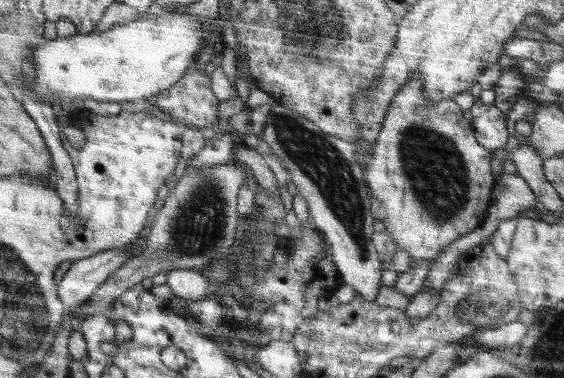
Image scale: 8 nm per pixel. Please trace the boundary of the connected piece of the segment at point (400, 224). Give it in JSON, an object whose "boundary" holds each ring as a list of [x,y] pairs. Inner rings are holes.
{"boundary":[[[413,76],[413,80],[405,84],[404,88],[397,92],[395,98],[391,100],[391,104],[388,108],[388,116],[384,120],[381,132],[379,133],[381,140],[372,146],[374,148],[372,157],[363,165],[364,179],[371,192],[371,196],[372,194],[376,196],[382,204],[384,215],[381,222],[383,222],[386,227],[386,231],[383,232],[391,236],[391,238],[397,242],[401,250],[407,250],[411,255],[410,269],[417,263],[424,263],[425,259],[434,261],[435,256],[437,256],[441,250],[447,248],[449,244],[459,237],[473,232],[483,224],[485,217],[487,217],[488,208],[491,204],[491,188],[493,188],[491,172],[487,172],[487,170],[491,170],[491,151],[486,149],[484,145],[479,146],[479,144],[477,144],[478,140],[475,140],[476,132],[473,132],[473,129],[474,128],[471,128],[471,123],[463,118],[463,112],[461,112],[459,106],[453,102],[453,98],[442,100],[439,103],[429,104],[424,95],[424,82],[419,76]]]}

